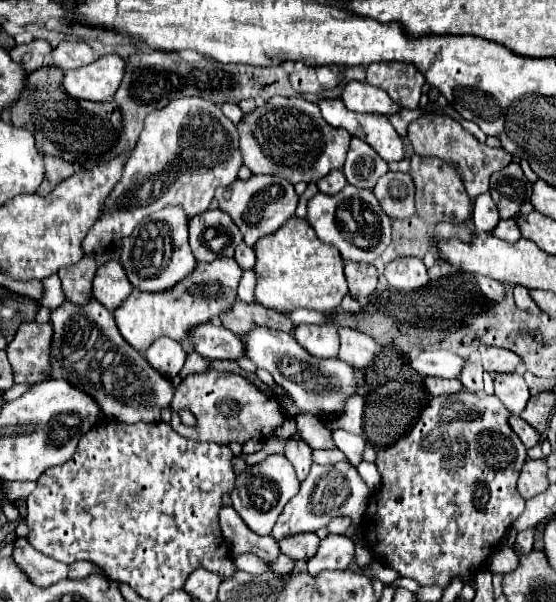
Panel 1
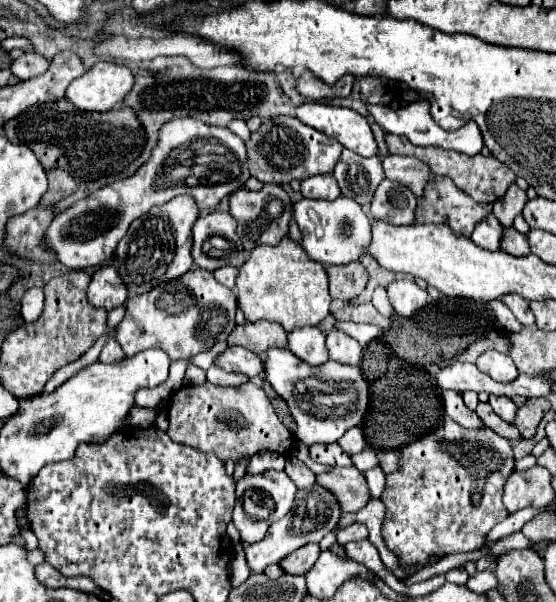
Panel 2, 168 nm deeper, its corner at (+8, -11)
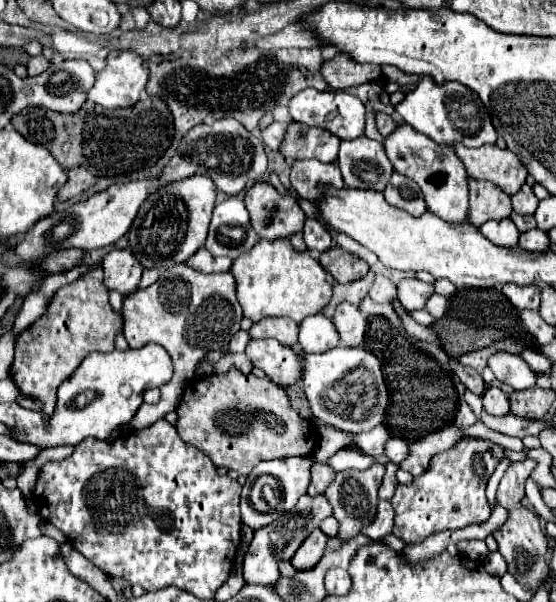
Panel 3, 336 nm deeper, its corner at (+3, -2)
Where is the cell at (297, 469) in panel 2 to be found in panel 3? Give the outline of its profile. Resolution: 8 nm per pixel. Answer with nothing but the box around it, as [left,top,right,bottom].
[308,463,334,495]

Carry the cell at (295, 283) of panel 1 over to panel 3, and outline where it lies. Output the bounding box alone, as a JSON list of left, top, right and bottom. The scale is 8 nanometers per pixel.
[230,239,332,323]

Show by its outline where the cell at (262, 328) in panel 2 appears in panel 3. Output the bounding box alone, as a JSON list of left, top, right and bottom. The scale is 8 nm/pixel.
[250,319,298,347]

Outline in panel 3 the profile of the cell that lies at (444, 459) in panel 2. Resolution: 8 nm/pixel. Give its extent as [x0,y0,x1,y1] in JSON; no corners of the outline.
[390,437,500,543]

